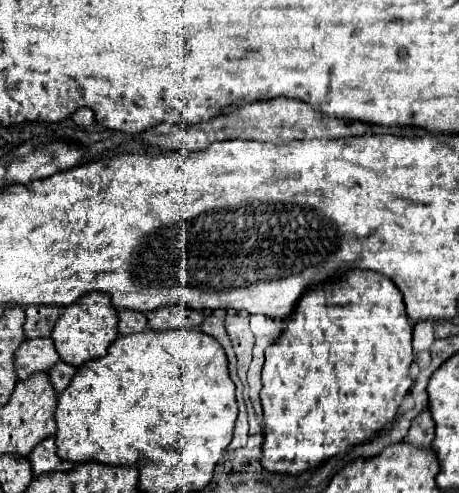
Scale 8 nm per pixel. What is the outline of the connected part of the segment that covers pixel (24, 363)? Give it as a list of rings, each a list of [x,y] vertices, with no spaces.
[[[50,337],[26,339],[14,353],[14,365],[16,365],[18,379],[28,379],[36,371],[48,371],[58,361],[60,357]]]

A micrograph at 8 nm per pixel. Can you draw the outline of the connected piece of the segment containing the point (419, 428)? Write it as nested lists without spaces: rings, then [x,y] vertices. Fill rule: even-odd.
[[[424,409],[422,413],[416,415],[416,419],[410,425],[406,439],[412,445],[422,445],[422,447],[432,445],[432,441],[434,441],[434,419],[430,417],[428,409]]]

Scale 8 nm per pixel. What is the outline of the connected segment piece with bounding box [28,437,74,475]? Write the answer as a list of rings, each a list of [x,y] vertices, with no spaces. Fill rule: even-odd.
[[[48,437],[38,447],[34,447],[34,451],[28,455],[28,459],[32,463],[34,475],[42,475],[42,473],[50,473],[50,471],[70,471],[74,467],[72,461],[64,461],[58,457],[54,437]]]

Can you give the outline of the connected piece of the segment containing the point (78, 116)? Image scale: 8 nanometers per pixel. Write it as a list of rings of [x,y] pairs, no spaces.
[[[80,108],[72,114],[72,120],[76,125],[85,128],[95,122],[95,117],[91,109]]]

